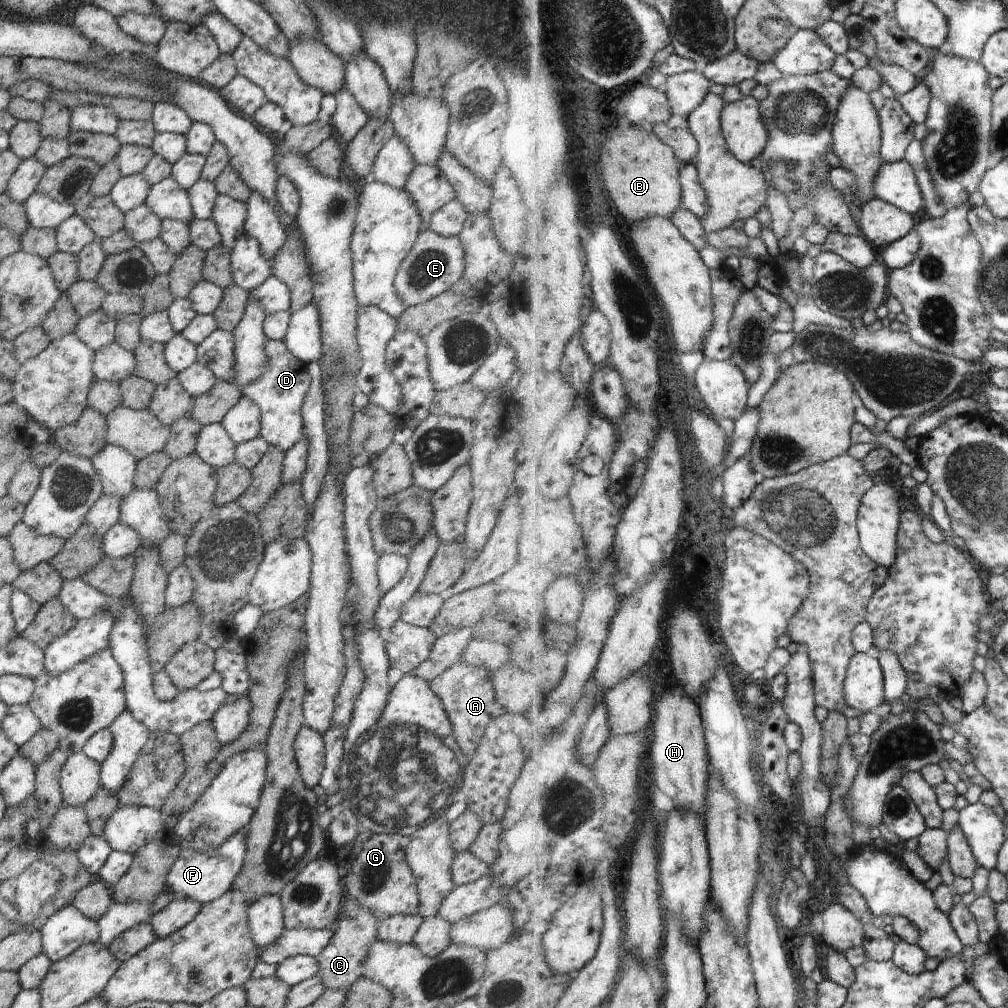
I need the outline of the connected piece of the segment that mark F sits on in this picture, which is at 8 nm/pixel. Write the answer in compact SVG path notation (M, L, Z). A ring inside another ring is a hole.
M247 828L240 829L230 836L222 846L209 849L205 854L192 851L182 851L182 856L176 859L171 871L167 874L164 890L174 894L174 901L196 900L201 905L220 898L226 891L232 889L234 879L239 875L244 858L246 858Z

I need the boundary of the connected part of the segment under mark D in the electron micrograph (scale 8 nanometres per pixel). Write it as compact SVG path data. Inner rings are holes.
M266 339L264 350L266 358L268 358L266 372L258 380L254 380L252 384L244 386L244 390L241 391L243 396L248 396L260 408L259 436L269 445L274 445L286 453L294 444L298 444L304 436L301 408L310 388L308 364L294 358L283 340Z

